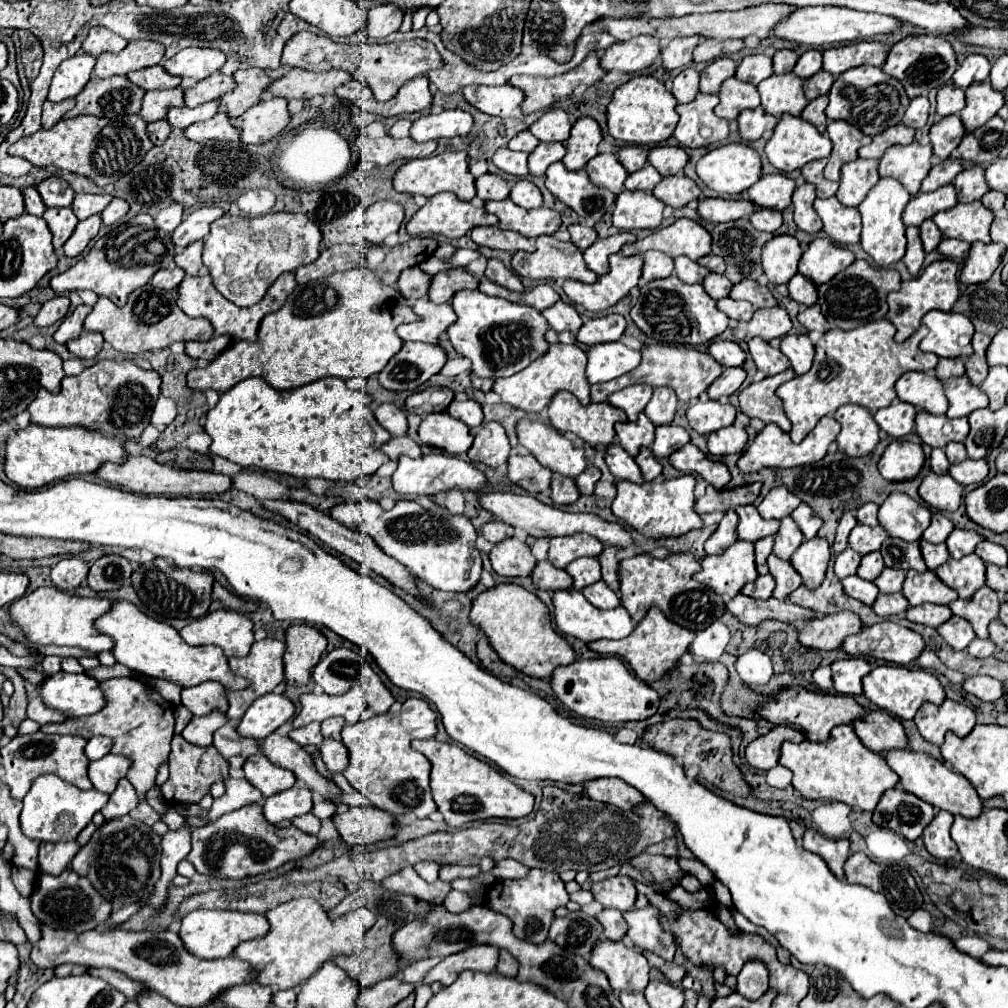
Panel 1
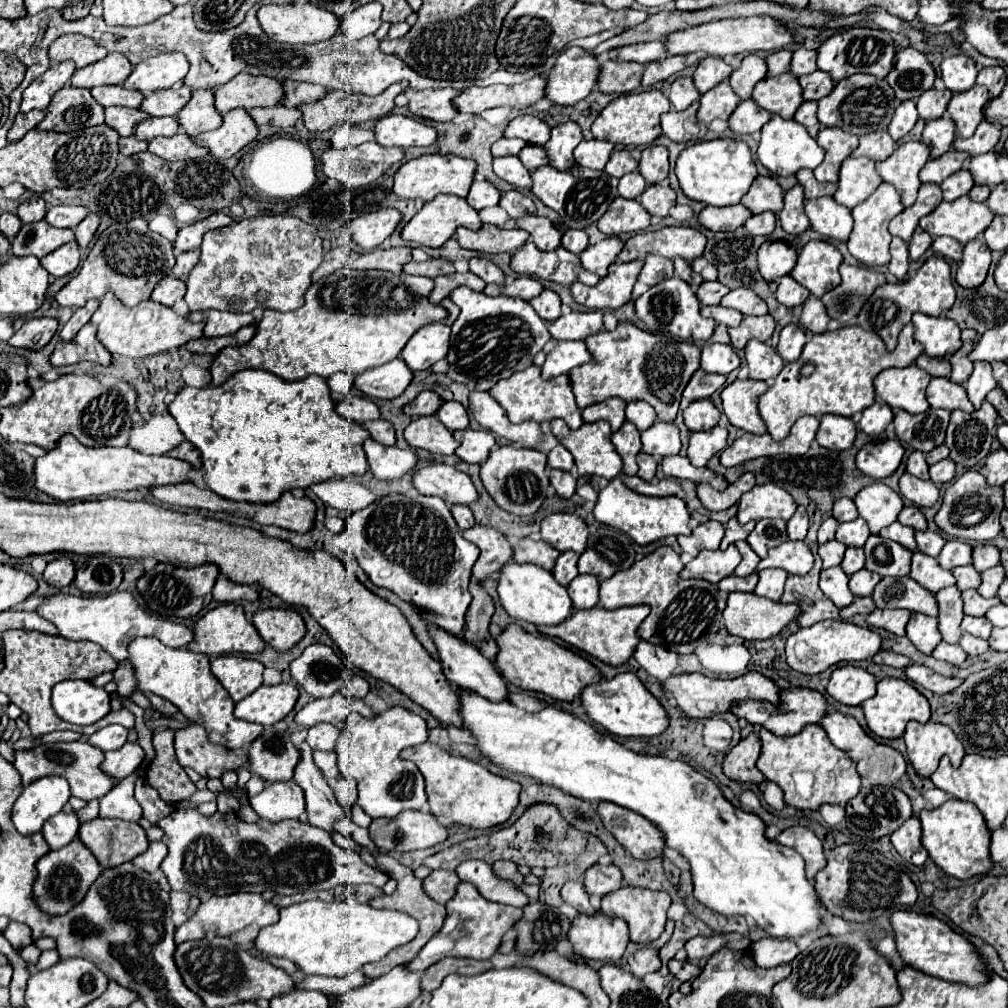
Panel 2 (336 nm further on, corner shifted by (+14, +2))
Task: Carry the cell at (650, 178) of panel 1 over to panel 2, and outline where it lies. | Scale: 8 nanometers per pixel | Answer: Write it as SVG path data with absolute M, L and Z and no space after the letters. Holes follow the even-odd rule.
M632 172L632 174L626 174L620 178L620 184L618 184L618 194L622 198L640 198L640 194L646 190L646 180L642 178L640 172Z

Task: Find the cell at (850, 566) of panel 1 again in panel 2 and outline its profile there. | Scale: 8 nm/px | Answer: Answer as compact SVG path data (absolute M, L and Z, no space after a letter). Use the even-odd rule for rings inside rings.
M832 540L832 542L826 542L826 544L820 544L818 548L818 554L824 562L824 568L832 568L832 566L838 566L844 558L844 550L846 546L838 540Z

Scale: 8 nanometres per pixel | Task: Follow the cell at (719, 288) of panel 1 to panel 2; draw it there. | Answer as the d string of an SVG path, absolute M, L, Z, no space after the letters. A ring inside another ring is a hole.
M702 282L696 296L700 304L720 304L722 296L726 296L730 290L722 282Z

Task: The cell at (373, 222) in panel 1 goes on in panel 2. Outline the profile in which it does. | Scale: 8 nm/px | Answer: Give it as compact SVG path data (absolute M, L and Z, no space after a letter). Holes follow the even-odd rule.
M382 208L356 218L350 226L352 226L354 242L362 250L372 250L380 246L396 230L400 222L402 222L402 214L398 210Z

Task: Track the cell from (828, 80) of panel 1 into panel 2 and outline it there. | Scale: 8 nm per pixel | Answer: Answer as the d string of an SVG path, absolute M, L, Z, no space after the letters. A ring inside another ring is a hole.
M816 70L814 74L802 76L800 86L802 86L802 92L804 92L804 100L820 100L820 98L824 98L832 92L834 80L830 78L830 74Z

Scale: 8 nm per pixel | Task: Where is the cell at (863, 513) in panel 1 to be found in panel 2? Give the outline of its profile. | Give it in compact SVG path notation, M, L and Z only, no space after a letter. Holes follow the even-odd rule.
M840 498L838 502L834 502L834 514L832 514L838 522L850 522L854 518L858 518L856 506L850 498Z

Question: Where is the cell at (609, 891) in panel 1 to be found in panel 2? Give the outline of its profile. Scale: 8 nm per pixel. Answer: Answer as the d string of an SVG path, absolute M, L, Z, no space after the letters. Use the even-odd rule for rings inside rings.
M594 864L586 870L586 878L584 878L584 886L588 894L598 894L598 896L606 896L608 892L618 890L622 884L622 872L618 866L608 864L608 866L600 866Z

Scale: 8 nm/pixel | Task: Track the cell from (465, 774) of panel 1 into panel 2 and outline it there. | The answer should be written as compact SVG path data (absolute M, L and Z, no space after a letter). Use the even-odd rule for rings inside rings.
M432 742L406 748L402 750L400 756L404 760L412 760L420 768L422 776L426 778L428 802L436 818L450 820L470 828L492 828L492 826L504 824L512 816L514 808L518 806L520 784L488 772L478 762L450 756L444 748Z

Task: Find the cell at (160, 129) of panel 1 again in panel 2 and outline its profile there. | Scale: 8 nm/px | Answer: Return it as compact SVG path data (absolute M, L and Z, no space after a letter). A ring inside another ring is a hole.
M130 136L130 138L120 138L118 146L120 146L120 154L130 156L130 154L138 154L138 152L146 150L148 144L144 140L136 140L134 136Z

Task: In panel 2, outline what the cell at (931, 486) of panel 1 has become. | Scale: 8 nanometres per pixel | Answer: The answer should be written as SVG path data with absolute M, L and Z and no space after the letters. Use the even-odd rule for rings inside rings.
M908 472L900 478L900 494L918 508L932 506L938 500L938 488L932 480L920 480Z

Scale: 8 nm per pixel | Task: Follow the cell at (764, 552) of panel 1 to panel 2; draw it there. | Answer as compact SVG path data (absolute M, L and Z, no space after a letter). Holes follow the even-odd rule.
M738 542L736 548L738 548L740 554L742 554L742 562L736 566L734 574L736 574L736 576L750 576L752 572L756 572L756 566L758 566L760 558L754 556L754 550L752 550L746 542Z

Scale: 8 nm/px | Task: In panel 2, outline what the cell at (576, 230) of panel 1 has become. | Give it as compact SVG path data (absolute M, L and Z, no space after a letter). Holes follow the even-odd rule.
M568 230L562 236L562 246L574 254L580 254L588 248L588 234L584 230Z

